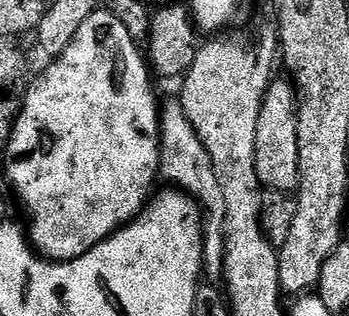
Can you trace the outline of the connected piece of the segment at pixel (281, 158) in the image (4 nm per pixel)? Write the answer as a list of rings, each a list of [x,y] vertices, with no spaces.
[[[274,80],[261,101],[255,135],[255,171],[266,190],[292,194],[301,183],[297,138],[298,100],[294,86],[286,81]]]

